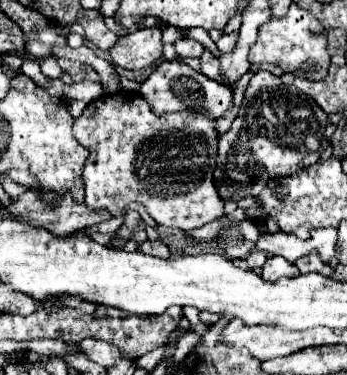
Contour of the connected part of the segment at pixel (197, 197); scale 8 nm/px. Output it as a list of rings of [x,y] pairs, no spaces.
[[[118,91],[112,95],[102,95],[86,105],[82,115],[74,121],[74,137],[90,151],[82,173],[86,203],[90,209],[106,207],[116,217],[128,203],[138,201],[148,209],[150,217],[158,225],[176,227],[182,231],[192,231],[224,215],[224,203],[218,197],[212,179],[218,153],[218,135],[210,115],[198,113],[156,117],[150,105],[138,93]]]

